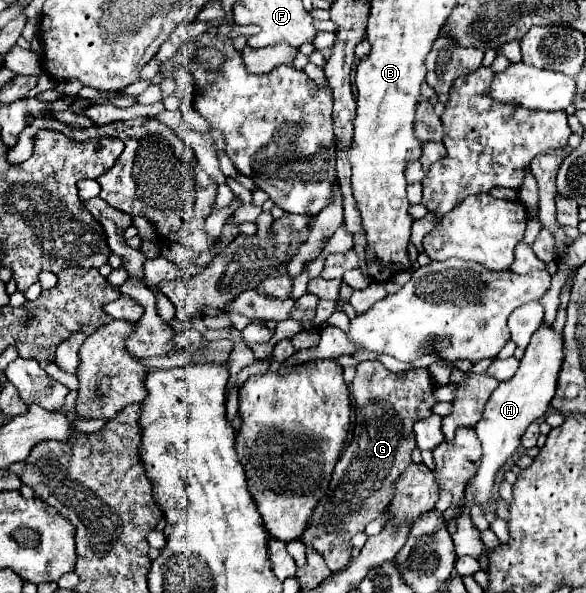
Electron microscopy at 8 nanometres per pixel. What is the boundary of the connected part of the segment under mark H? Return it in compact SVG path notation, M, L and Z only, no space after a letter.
M542 323L536 329L536 333L532 335L532 339L530 339L530 343L526 347L526 353L520 359L520 367L518 367L516 375L510 381L500 383L496 387L496 391L490 395L490 399L486 403L486 409L484 409L484 415L474 427L476 433L478 433L478 439L482 443L484 455L482 455L480 467L478 467L478 473L472 479L472 485L466 491L466 505L462 507L462 517L456 519L458 531L452 535L458 557L470 555L470 557L478 559L484 553L484 545L482 545L482 541L478 537L480 531L470 519L472 501L476 501L482 511L486 511L490 507L496 471L516 453L516 449L520 447L520 437L526 431L526 427L532 421L536 421L536 419L546 415L546 411L550 407L550 401L552 401L552 397L556 393L556 381L558 381L558 373L560 373L562 361L564 361L564 337L560 333L556 333L552 325L544 325Z

